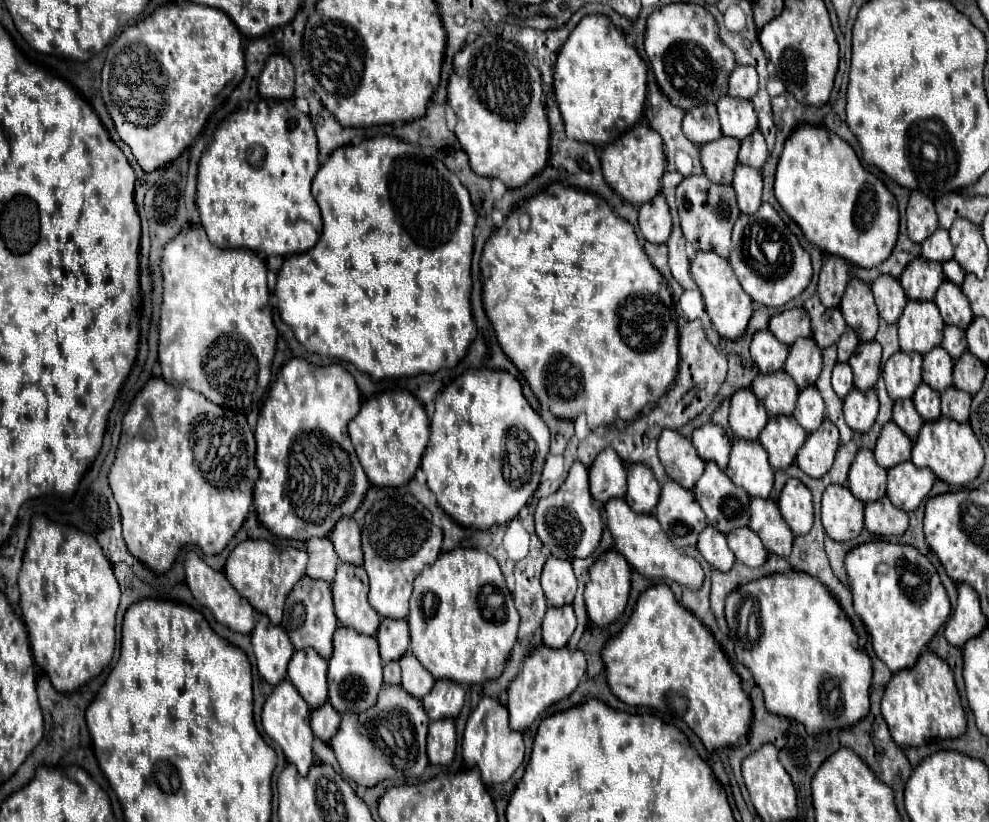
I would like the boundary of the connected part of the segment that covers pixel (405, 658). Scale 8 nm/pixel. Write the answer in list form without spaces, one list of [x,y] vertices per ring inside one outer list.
[[[409,650],[399,658],[399,664],[401,664],[401,674],[403,674],[401,686],[415,698],[427,696],[427,692],[431,692],[435,684],[429,670]]]

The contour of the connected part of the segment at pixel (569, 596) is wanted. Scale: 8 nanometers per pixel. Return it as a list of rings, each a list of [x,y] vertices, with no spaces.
[[[549,556],[541,572],[541,586],[553,606],[571,604],[577,592],[577,580],[571,562]]]

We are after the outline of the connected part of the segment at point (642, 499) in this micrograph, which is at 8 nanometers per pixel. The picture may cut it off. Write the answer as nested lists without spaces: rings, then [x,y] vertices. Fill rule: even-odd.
[[[645,464],[627,466],[627,494],[625,500],[635,512],[653,512],[659,500],[659,482]]]

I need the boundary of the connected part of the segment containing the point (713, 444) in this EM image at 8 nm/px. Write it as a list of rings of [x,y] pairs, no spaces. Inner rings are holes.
[[[709,422],[701,428],[697,428],[693,432],[693,446],[699,452],[699,456],[707,462],[707,460],[715,460],[719,464],[719,468],[727,468],[729,464],[729,450],[731,450],[731,440],[729,436],[723,432],[721,426]]]

